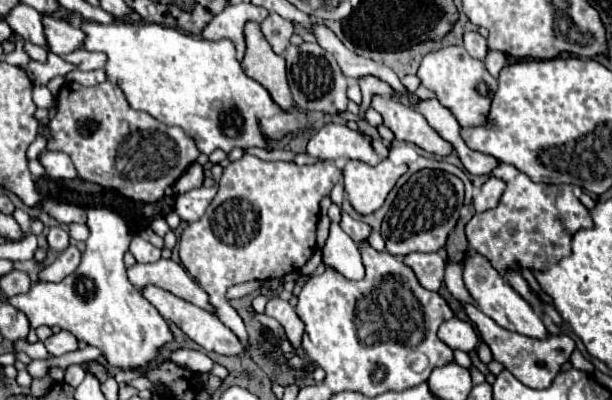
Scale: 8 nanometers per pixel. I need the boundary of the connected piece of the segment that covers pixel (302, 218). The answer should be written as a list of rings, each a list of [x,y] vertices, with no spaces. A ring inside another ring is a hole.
[[[251,154],[223,168],[219,188],[201,220],[181,234],[181,264],[209,294],[219,320],[233,330],[249,352],[249,334],[239,314],[227,304],[227,288],[251,280],[273,280],[301,270],[315,252],[319,202],[341,180],[335,162],[297,166],[293,162],[265,162]]]

